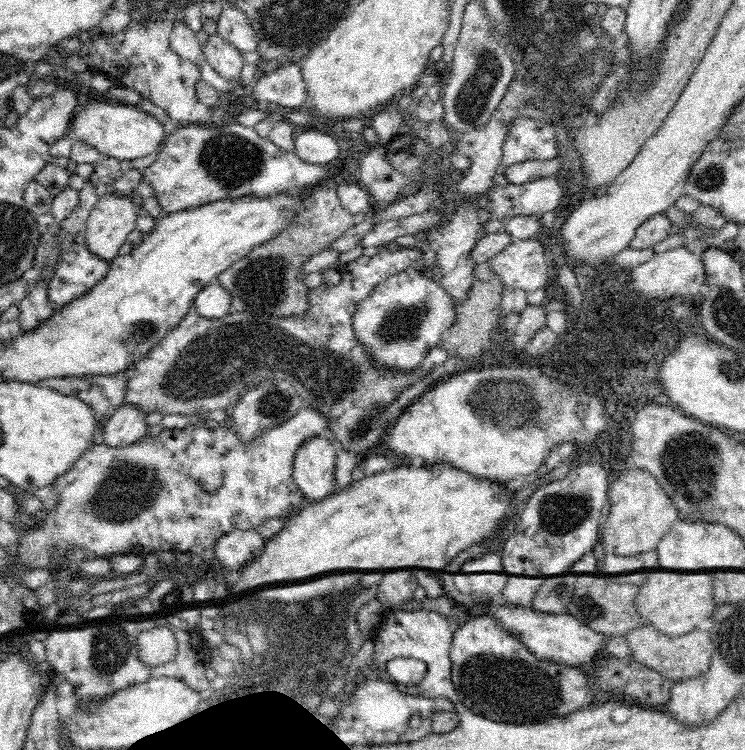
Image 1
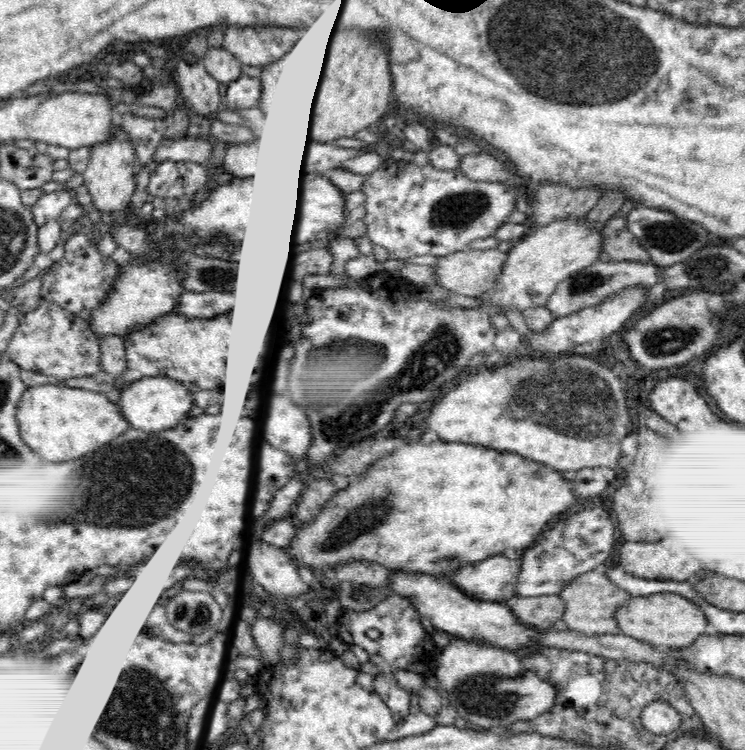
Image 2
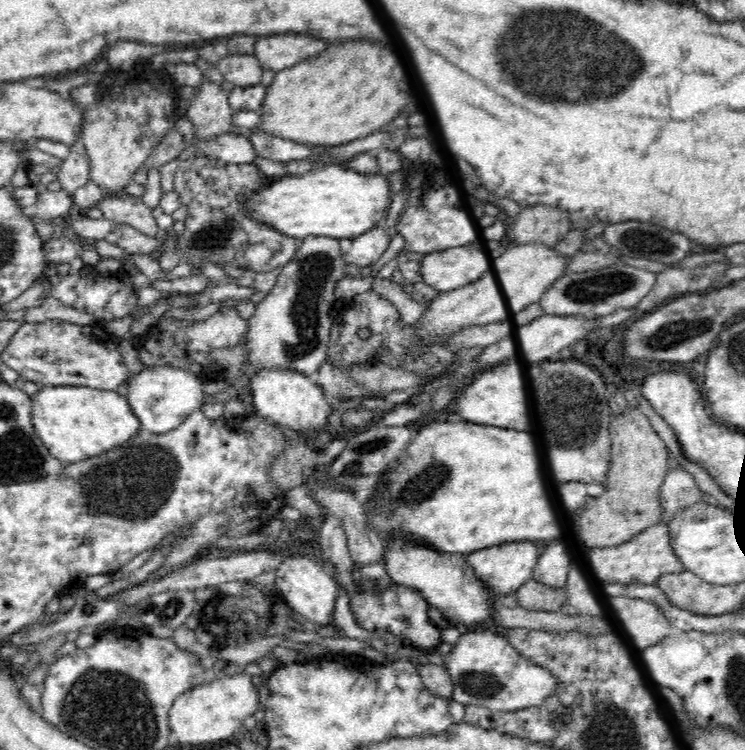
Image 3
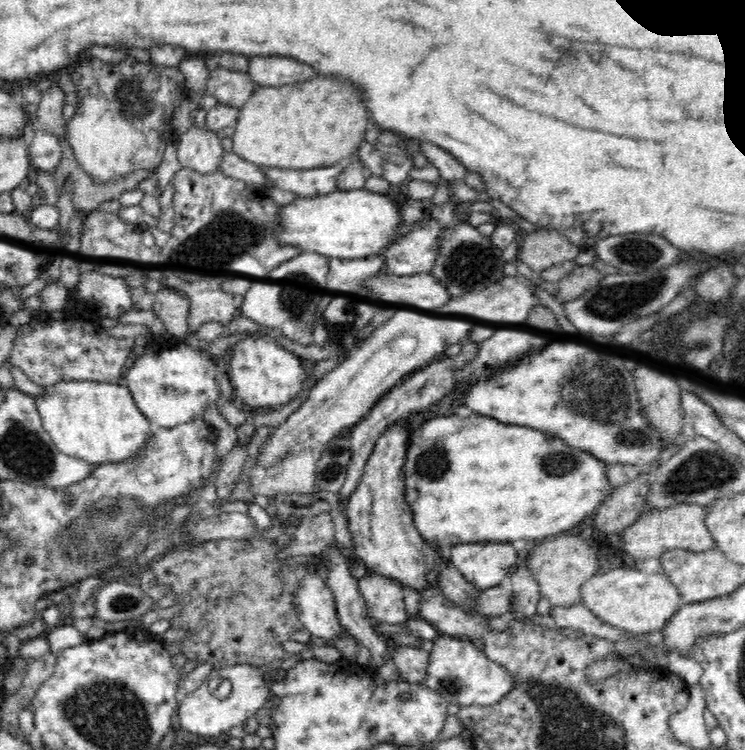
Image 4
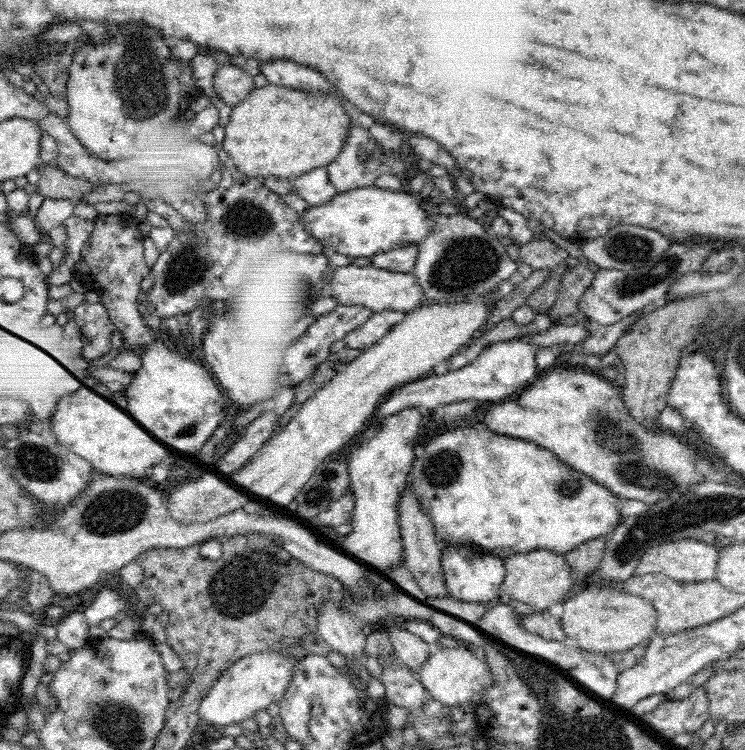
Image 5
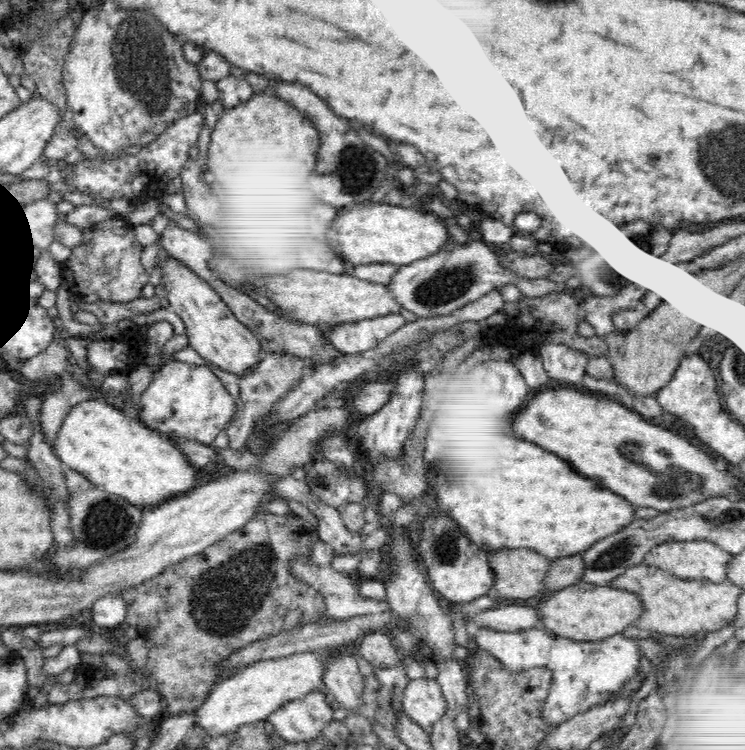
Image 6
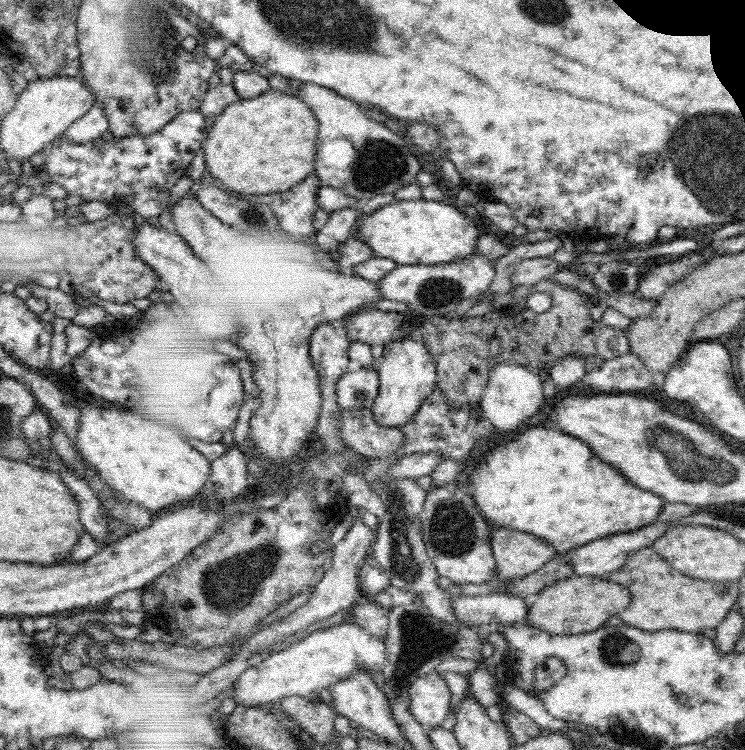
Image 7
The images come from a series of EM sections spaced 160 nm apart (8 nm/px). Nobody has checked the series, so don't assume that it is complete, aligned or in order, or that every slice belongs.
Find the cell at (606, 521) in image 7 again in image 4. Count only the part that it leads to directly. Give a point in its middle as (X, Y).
(474, 480)

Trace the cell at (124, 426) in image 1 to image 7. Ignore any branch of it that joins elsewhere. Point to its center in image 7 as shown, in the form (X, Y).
(206, 391)

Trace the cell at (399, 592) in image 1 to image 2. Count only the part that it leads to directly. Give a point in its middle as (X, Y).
(361, 572)

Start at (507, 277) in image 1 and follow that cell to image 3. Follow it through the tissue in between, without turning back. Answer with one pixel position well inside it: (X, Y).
(447, 270)

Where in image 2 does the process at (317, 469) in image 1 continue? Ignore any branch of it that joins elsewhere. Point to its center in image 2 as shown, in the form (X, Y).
(284, 426)

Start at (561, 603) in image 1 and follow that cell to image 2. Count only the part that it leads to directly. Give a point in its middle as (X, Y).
(541, 612)

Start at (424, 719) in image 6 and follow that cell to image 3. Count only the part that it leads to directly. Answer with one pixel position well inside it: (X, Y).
(488, 672)

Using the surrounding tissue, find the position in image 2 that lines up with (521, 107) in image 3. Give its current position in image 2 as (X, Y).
(530, 98)

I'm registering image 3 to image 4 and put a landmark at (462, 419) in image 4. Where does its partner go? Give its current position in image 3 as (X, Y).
(480, 420)

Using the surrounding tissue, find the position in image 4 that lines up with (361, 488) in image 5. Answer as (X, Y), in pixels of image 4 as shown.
(369, 471)

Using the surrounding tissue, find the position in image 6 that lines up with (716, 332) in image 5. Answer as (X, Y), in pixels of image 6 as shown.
(706, 342)

